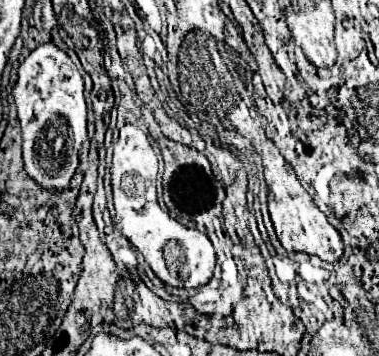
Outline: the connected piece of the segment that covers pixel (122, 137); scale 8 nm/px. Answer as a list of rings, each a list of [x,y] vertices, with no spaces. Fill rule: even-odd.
[[[125,124],[113,146],[111,162],[111,182],[113,182],[113,202],[115,202],[115,224],[121,234],[143,254],[151,270],[169,286],[177,288],[197,288],[211,280],[215,268],[215,250],[211,240],[199,232],[185,228],[175,218],[171,218],[157,202],[157,156],[149,144],[147,134]]]

